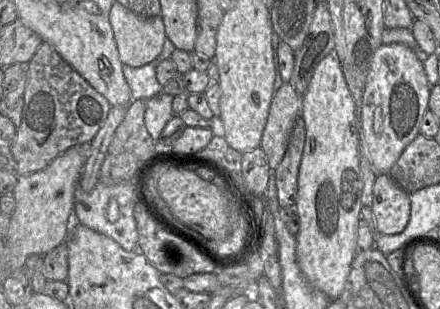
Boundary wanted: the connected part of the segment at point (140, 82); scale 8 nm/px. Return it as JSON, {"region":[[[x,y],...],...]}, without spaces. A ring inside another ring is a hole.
{"region":[[[166,38],[162,52],[149,64],[131,67],[123,64],[122,71],[130,87],[132,100],[148,100],[162,92],[162,85],[156,78],[156,68],[165,59],[169,59],[175,50],[174,44]]]}

